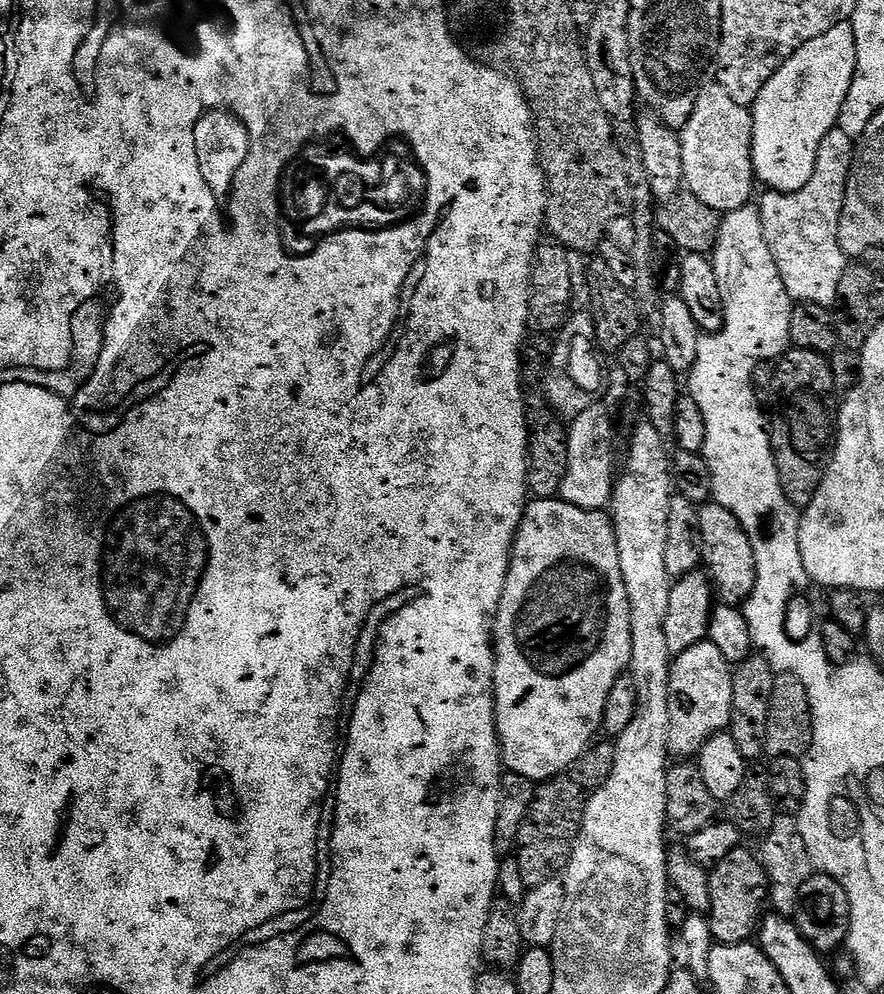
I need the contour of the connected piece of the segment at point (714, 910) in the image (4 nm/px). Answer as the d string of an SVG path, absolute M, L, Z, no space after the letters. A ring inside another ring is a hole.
M736 853L728 858L728 865L717 868L712 877L712 905L706 913L712 928L712 938L718 944L746 944L753 939L761 915L760 903L770 896L770 884L763 867L752 861L752 857ZM760 912L760 913L759 913ZM757 915L757 916L756 916Z

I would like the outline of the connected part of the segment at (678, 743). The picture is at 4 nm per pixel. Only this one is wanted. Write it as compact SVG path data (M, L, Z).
M701 642L690 646L688 650L677 655L671 661L668 674L668 751L673 757L695 757L701 751L704 744L723 733L728 723L734 720L732 714L732 677L733 669L730 660L723 656L718 646Z

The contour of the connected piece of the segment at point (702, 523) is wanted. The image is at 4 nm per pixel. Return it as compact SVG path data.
M708 502L708 505L704 509L701 507L698 513L698 539L702 564L704 568L708 567L708 572L712 575L711 583L714 585L715 595L717 597L720 595L725 605L743 605L756 585L756 563L750 538L744 533L738 518L734 518L734 514L721 504Z

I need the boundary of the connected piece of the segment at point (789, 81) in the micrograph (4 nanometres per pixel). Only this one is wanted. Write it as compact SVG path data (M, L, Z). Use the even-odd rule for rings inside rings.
M851 23L834 25L826 34L806 42L790 59L762 86L755 104L751 105L752 114L752 169L756 172L757 181L765 189L774 192L797 192L810 182L816 169L818 150L822 146L822 138L837 127L842 114L842 106L846 102L846 94L850 94L852 79L856 73L856 43Z

